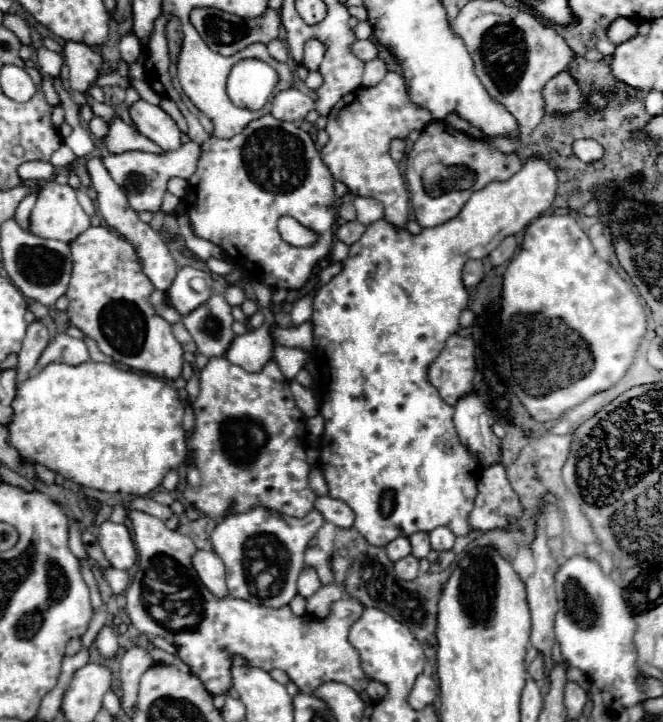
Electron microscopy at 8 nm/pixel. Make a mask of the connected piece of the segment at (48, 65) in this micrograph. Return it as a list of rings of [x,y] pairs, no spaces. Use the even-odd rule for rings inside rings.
[[[41,46],[37,50],[37,64],[39,64],[39,72],[43,76],[59,76],[59,70],[63,66],[63,58],[57,52],[47,50],[45,46]]]

